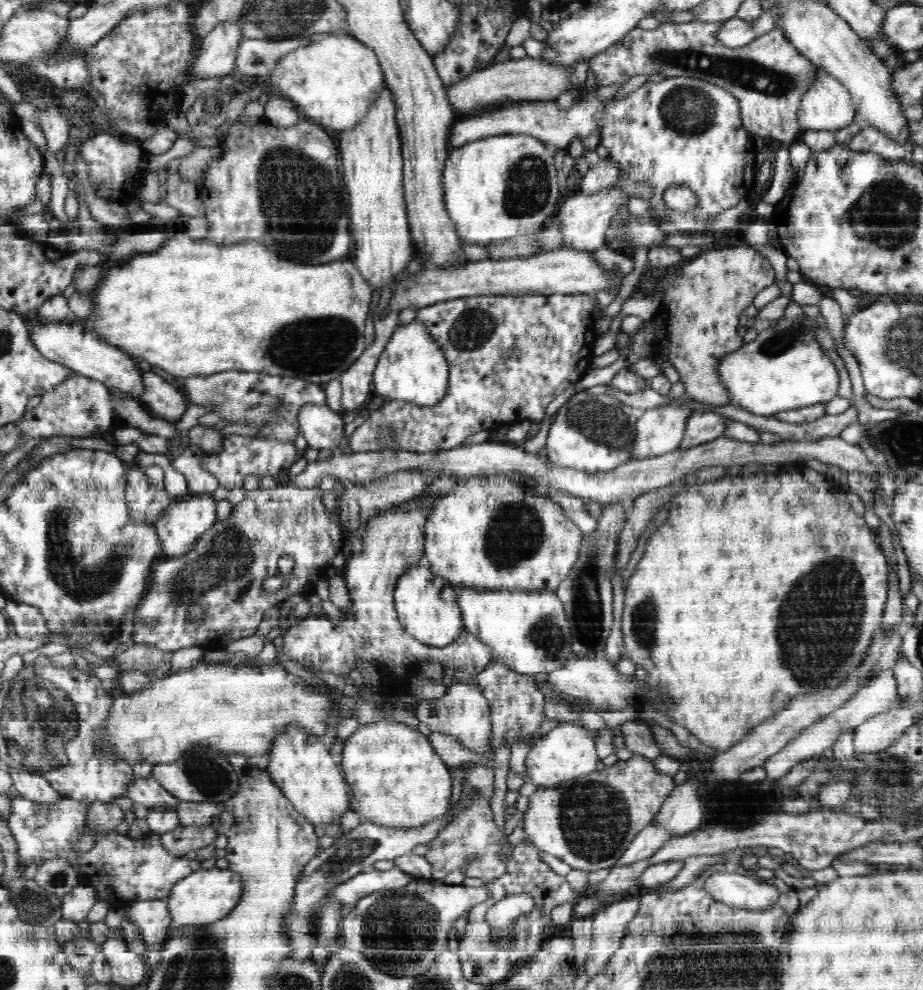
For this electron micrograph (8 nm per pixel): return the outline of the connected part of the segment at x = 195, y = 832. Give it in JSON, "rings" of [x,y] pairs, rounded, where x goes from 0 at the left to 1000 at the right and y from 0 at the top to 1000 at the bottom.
{"rings":[[[193,834],[186,840],[173,843],[173,852],[180,859],[189,864],[199,865],[203,861],[213,860],[228,855],[237,844],[238,839],[231,834]]]}

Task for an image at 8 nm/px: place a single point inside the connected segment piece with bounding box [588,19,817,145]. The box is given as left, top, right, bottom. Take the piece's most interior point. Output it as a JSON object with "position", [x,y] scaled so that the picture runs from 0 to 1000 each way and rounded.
{"position":[832,78]}

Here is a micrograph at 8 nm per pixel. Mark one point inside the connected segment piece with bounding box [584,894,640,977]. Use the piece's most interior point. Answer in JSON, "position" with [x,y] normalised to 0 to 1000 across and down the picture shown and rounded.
{"position":[660,932]}

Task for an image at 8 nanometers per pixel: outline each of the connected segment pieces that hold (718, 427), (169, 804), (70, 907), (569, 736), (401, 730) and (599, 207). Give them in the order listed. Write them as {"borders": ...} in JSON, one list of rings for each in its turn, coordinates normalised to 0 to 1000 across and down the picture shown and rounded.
{"borders":[[[[751,415],[743,426],[741,442],[735,453],[752,453],[758,448],[776,444],[787,434],[787,422],[778,416]]],[[[166,784],[148,786],[143,793],[138,794],[135,804],[160,816],[177,815],[190,818],[196,809],[186,804]]],[[[85,893],[72,905],[66,907],[66,927],[69,929],[86,930],[93,929],[95,921],[104,913],[106,903],[95,894]]],[[[607,729],[576,753],[569,768],[569,782],[576,788],[576,792],[586,796],[602,796],[611,788],[638,783],[646,778],[649,769],[642,742],[621,729]]],[[[410,728],[390,732],[374,747],[371,757],[371,778],[375,792],[385,804],[386,820],[393,828],[421,836],[460,834],[486,817],[490,802],[490,783],[475,764],[465,745],[449,735],[427,728]]],[[[661,189],[641,197],[626,194],[626,196],[614,200],[612,204],[607,206],[605,214],[598,221],[606,226],[606,233],[609,233],[609,241],[611,241],[611,249],[629,254],[644,254],[657,248],[654,244],[657,232],[661,230],[665,218],[671,219],[672,210],[680,207],[683,200],[668,189]]]]}

